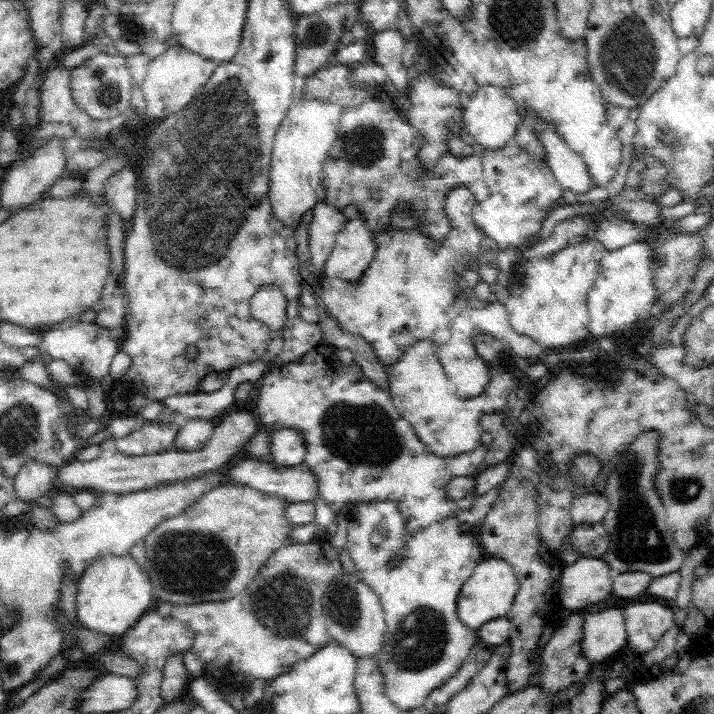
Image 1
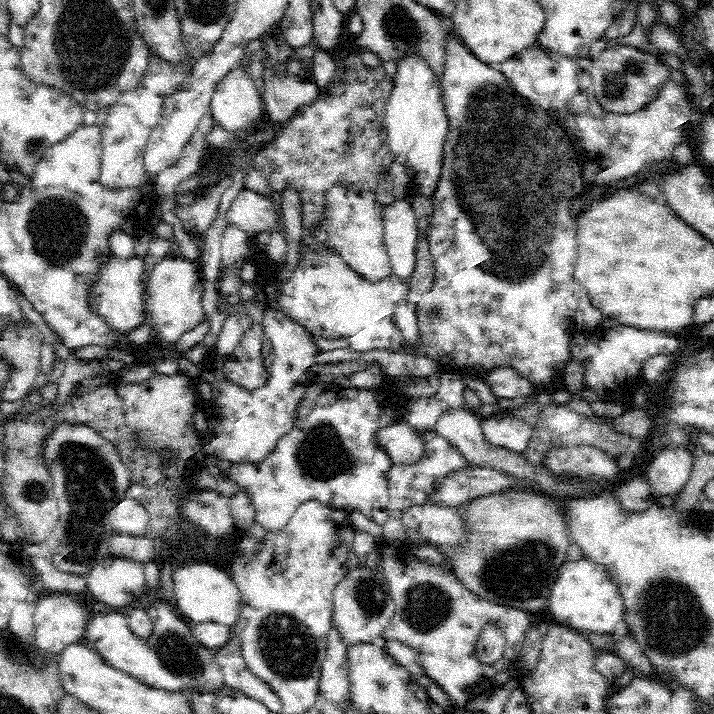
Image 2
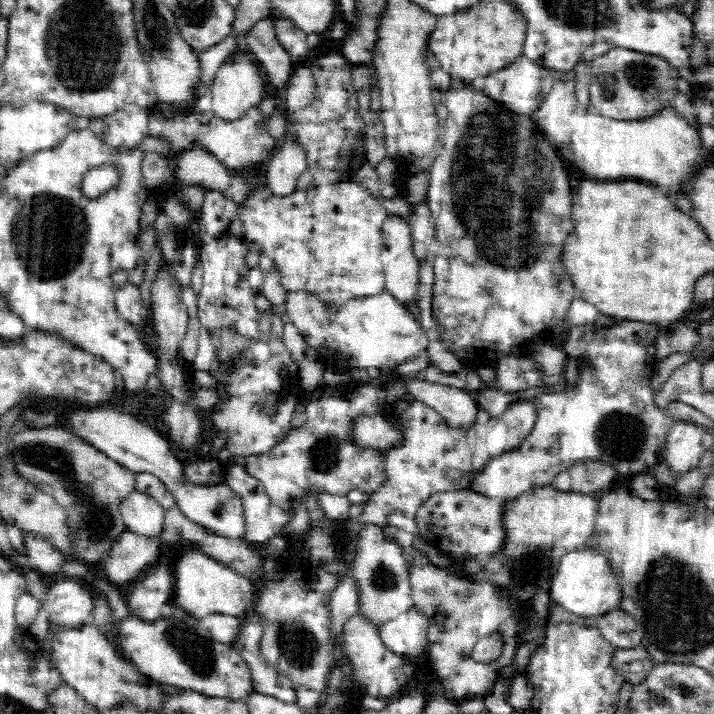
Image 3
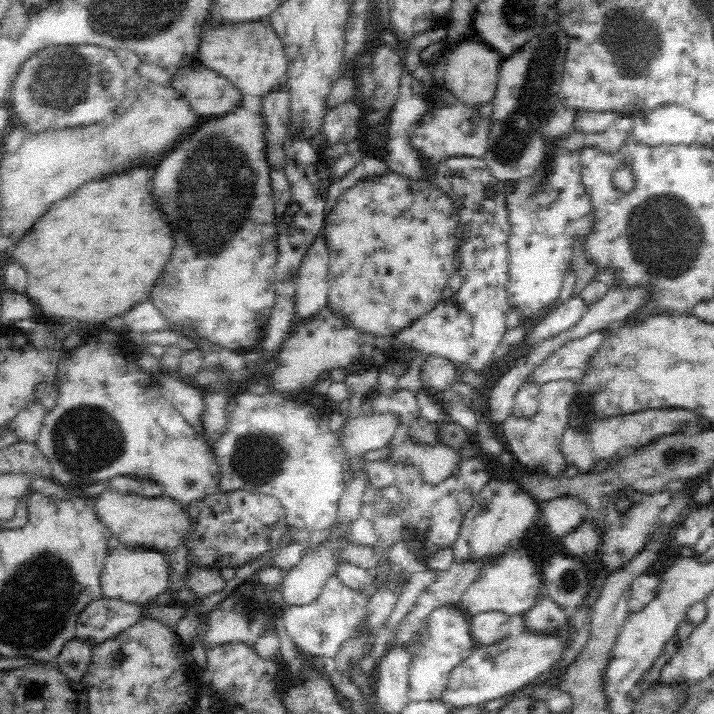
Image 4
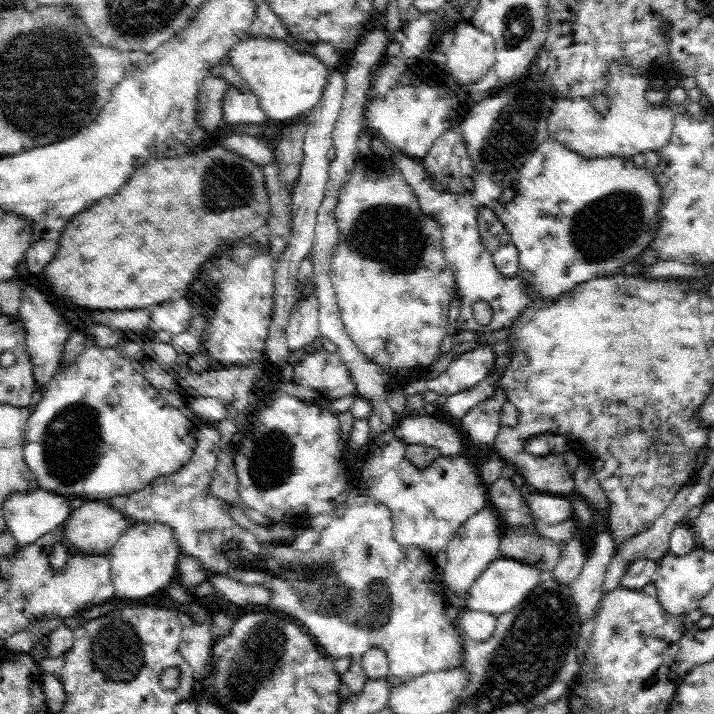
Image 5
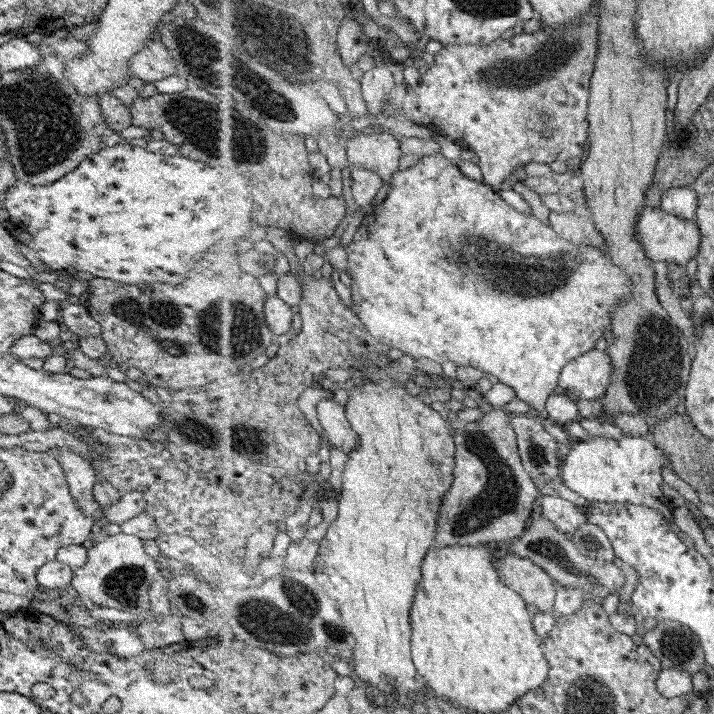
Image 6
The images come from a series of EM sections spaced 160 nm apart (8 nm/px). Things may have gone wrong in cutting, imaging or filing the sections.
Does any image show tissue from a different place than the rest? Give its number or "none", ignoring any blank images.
6

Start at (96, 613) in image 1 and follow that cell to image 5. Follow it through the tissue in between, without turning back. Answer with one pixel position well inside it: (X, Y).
(145, 559)

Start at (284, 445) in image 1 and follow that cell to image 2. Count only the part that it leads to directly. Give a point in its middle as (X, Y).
(399, 441)

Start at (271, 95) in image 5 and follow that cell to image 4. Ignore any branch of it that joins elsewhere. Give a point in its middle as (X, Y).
(251, 56)

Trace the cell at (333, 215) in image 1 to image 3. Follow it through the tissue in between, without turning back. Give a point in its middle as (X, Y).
(399, 263)

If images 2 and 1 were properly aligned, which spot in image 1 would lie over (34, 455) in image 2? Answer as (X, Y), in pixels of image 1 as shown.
(687, 461)

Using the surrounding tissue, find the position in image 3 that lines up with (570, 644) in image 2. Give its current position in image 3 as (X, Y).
(578, 638)

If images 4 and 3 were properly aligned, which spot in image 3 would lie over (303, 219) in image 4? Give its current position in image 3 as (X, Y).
(410, 219)

